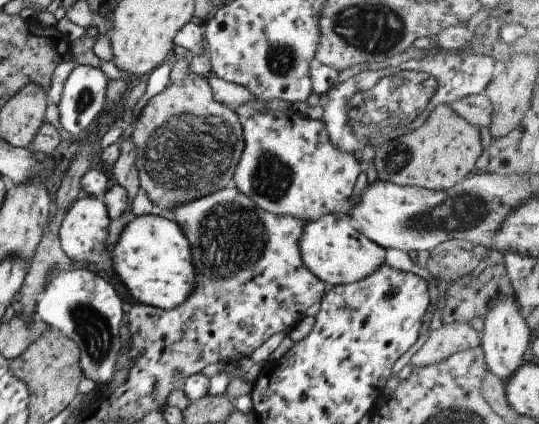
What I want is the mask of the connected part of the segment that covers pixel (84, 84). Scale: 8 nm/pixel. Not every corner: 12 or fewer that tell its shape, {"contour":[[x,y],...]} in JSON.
{"contour":[[77,65],[58,103],[77,137],[100,114],[110,78]]}

